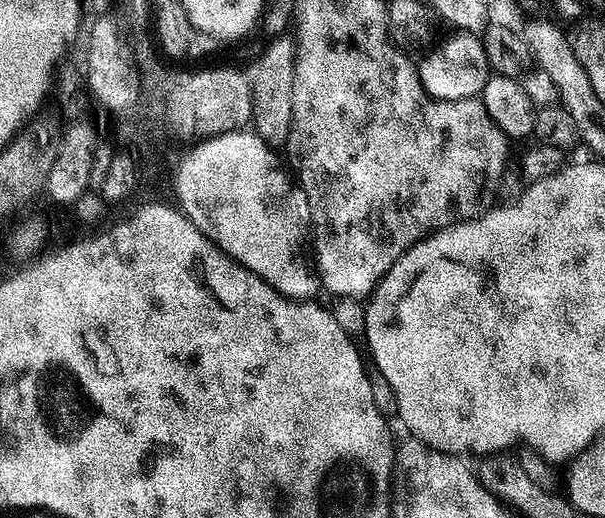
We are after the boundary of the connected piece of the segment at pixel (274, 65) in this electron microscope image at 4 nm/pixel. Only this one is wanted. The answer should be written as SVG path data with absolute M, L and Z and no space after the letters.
M292 36L272 38L261 53L257 66L251 72L253 90L252 132L274 151L281 151L289 144L291 131L291 95L295 83L295 41Z

